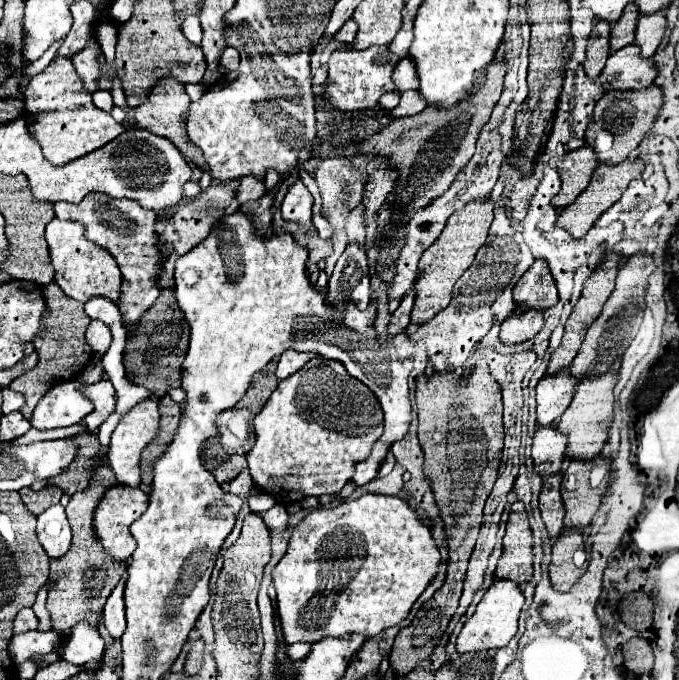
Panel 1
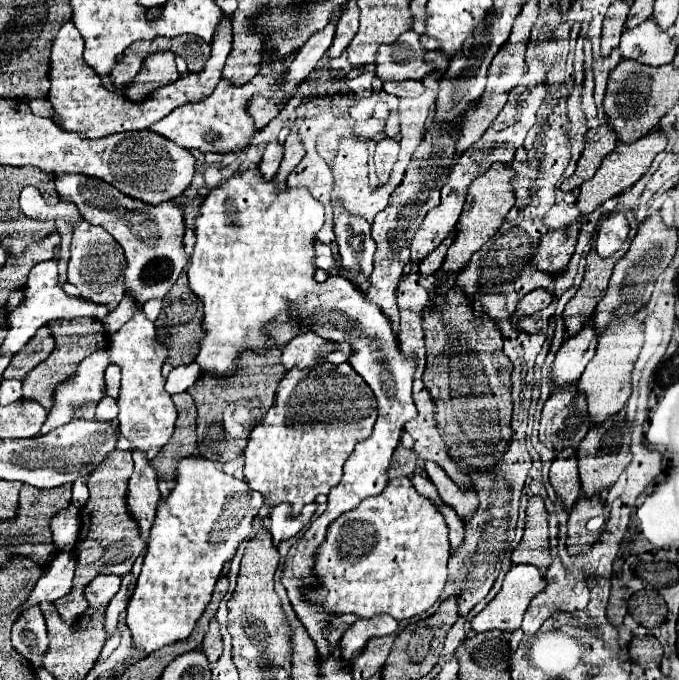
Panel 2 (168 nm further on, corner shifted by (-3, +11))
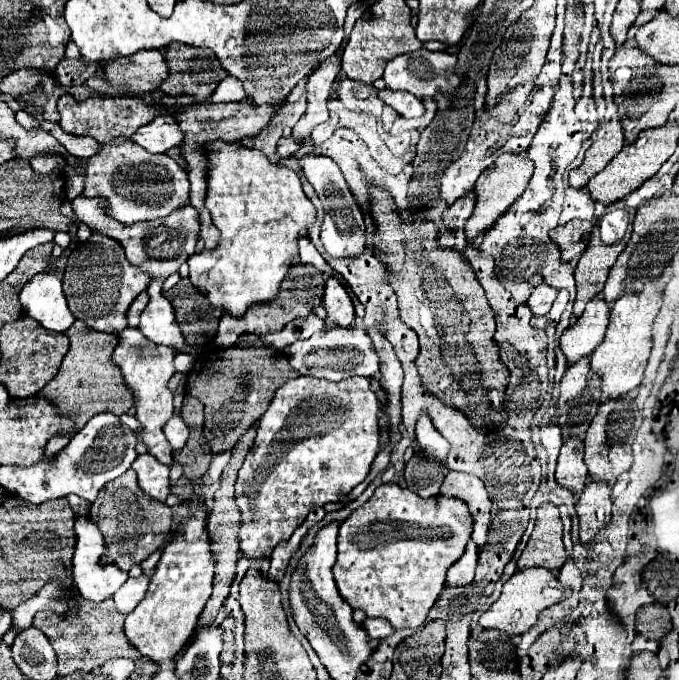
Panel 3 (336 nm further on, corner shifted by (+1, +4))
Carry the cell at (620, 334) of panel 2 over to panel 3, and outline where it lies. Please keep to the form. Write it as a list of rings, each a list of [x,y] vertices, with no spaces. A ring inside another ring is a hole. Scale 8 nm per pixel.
[[[652,280],[640,294],[626,292],[612,304],[606,336],[590,356],[590,368],[602,376],[602,402],[634,390],[642,382],[642,374],[652,350],[652,324],[662,308],[662,298],[662,286],[658,280]]]

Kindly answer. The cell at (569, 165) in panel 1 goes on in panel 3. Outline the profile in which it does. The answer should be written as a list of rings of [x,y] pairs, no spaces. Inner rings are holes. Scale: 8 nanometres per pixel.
[[[620,122],[600,124],[592,134],[592,146],[586,152],[586,158],[580,168],[570,172],[570,186],[584,188],[592,176],[606,168],[606,164],[622,150],[624,130]]]

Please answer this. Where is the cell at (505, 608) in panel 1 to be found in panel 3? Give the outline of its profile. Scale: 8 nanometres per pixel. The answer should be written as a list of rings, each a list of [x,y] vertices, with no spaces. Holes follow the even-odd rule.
[[[528,568],[516,572],[502,588],[500,598],[480,616],[480,626],[482,628],[496,628],[508,634],[524,634],[532,626],[536,626],[538,616],[542,610],[548,606],[566,600],[572,594],[572,588],[564,586],[550,570],[546,568]]]

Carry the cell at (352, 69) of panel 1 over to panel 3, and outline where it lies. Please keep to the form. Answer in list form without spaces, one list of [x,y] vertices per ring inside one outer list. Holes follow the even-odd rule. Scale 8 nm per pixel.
[[[416,50],[410,54],[396,56],[386,64],[384,80],[390,90],[406,90],[416,98],[434,98],[438,92],[450,94],[462,84],[462,76],[456,72],[456,56],[448,52],[430,52],[430,50]]]

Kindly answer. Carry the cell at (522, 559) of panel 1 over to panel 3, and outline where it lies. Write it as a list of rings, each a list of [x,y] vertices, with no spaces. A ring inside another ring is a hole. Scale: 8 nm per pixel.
[[[542,504],[538,508],[538,520],[534,532],[518,560],[518,570],[542,566],[552,572],[558,572],[568,560],[564,542],[562,542],[562,520],[556,504]]]

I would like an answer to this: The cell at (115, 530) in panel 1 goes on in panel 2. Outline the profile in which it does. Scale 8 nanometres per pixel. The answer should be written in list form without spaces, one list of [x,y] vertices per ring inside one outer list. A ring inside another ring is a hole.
[[[134,451],[134,473],[128,481],[126,509],[128,515],[136,521],[140,535],[146,539],[154,521],[156,505],[160,501],[156,471],[150,467],[150,461],[144,453]]]

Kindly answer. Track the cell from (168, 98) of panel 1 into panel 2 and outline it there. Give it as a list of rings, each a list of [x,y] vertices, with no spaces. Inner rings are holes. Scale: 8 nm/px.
[[[162,51],[162,53],[154,53],[150,57],[146,57],[140,73],[134,77],[130,87],[124,89],[126,97],[130,101],[138,103],[138,101],[144,101],[152,91],[178,81],[180,73],[176,69],[174,59],[176,57],[170,51]]]

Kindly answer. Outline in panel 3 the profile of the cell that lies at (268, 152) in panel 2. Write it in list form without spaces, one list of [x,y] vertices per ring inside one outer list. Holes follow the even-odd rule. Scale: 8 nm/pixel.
[[[292,136],[278,140],[278,154],[280,156],[294,156],[296,152],[300,152],[300,145]]]

